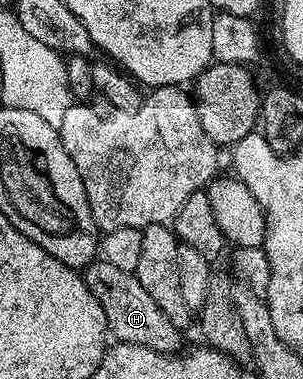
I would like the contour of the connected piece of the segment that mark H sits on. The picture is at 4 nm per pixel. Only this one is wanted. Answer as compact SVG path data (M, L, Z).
M96 258L82 269L81 275L85 286L89 286L97 302L101 302L101 310L105 310L108 333L118 343L136 344L154 352L172 354L178 353L184 347L184 333L177 326L173 326L173 322L165 318L165 314L161 314L161 306L157 306L157 302L149 298L149 290L141 286L133 272L117 270L117 266L113 266L109 261Z

